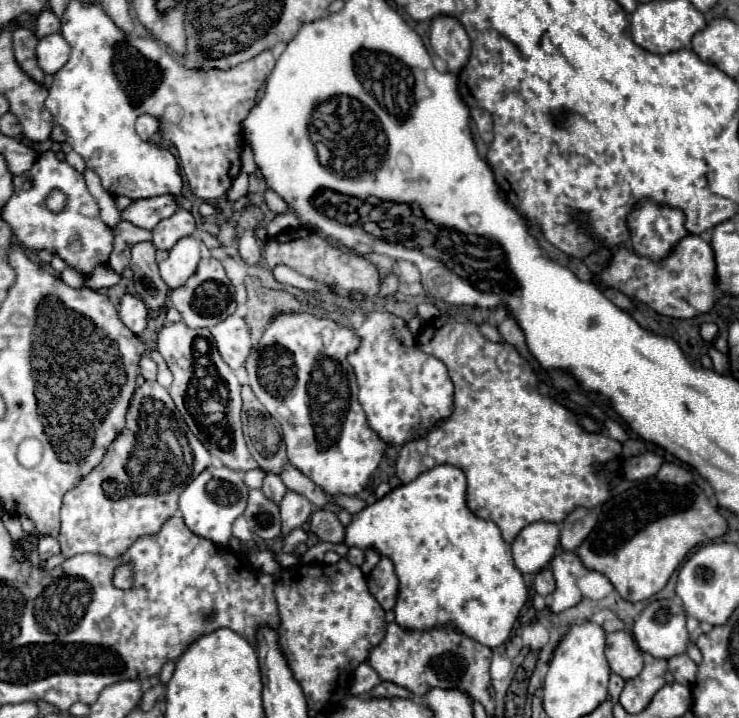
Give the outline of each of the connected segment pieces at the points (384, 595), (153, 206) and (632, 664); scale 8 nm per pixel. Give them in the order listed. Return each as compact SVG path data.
M382 558L378 566L368 574L368 590L380 602L382 608L394 608L398 578L394 574L394 564L390 558Z
M164 194L164 196L132 202L128 208L122 210L122 220L128 220L138 228L152 230L162 218L172 216L176 210L178 210L178 204L174 196Z
M626 630L612 632L606 636L606 652L612 672L622 676L624 680L636 678L644 668L642 652Z

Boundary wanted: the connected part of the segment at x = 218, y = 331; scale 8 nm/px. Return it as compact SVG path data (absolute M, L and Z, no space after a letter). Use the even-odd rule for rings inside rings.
M236 314L228 316L218 326L212 328L212 336L216 340L216 348L222 356L222 360L232 370L240 368L246 362L252 342L250 342L250 328L244 318L236 316Z

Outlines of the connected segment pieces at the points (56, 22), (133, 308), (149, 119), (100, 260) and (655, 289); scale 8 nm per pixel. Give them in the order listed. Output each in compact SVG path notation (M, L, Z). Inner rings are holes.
M52 10L40 12L40 16L36 20L36 36L44 38L44 36L54 34L54 32L60 32L60 18Z
M124 294L120 300L120 308L118 308L118 316L122 320L122 324L132 330L134 334L140 334L146 330L148 326L148 308L146 304L134 296L134 294Z
M150 114L138 116L138 120L136 120L136 132L138 132L138 136L142 140L150 140L156 130L158 130L158 120L154 116L150 116Z
M52 150L40 154L34 162L34 166L26 172L14 178L14 194L2 208L2 220L12 228L14 236L20 240L20 244L28 250L52 250L56 256L60 256L68 266L76 268L82 274L90 274L96 264L106 264L108 256L112 252L112 228L108 228L100 220L98 204L92 198L92 194L86 188L84 176L76 172L72 166L68 166L64 160L58 160ZM24 180L32 180L32 188L26 192L22 190ZM50 190L62 190L68 196L68 206L64 212L50 212L44 204L46 194Z
M688 234L660 262L640 256L632 248L620 248L618 252L614 252L610 266L596 278L596 282L600 288L614 288L642 304L648 304L662 316L694 318L714 306L714 268L716 264L710 244L700 236Z

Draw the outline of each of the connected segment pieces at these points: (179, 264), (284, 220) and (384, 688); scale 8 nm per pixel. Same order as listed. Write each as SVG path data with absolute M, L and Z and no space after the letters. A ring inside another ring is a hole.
M198 236L180 238L170 250L168 258L160 262L160 276L170 288L182 286L196 270L200 262L200 240Z
M278 214L268 226L268 236L278 236L280 232L288 230L288 228L298 228L300 226L300 220L296 214Z
M380 682L372 692L370 698L412 698L412 692L406 688L392 684L392 682Z

